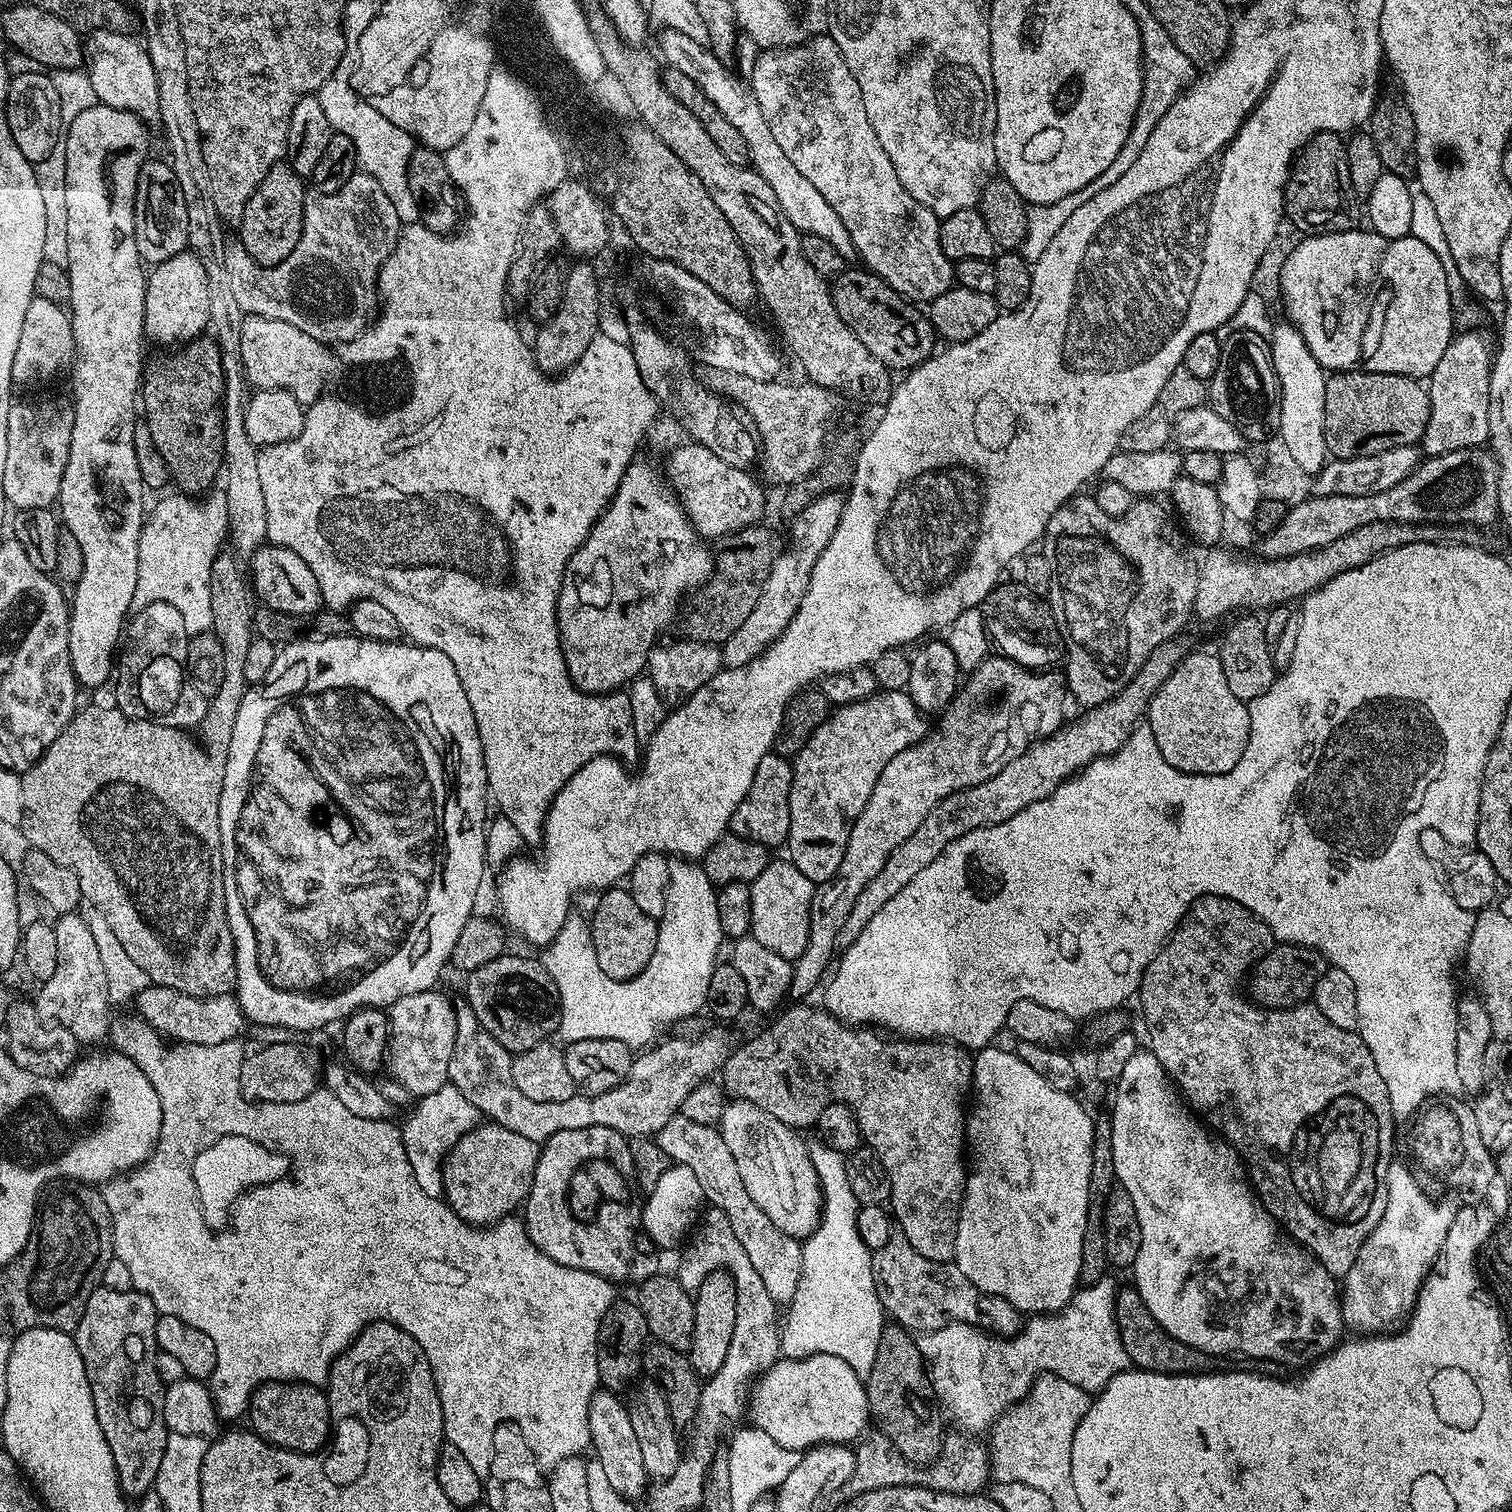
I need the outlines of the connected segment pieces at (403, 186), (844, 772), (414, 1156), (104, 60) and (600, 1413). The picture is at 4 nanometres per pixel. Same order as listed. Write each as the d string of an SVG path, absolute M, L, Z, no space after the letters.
M341 62L334 70L332 77L320 87L318 95L322 102L322 110L326 110L326 122L330 122L333 132L346 134L346 138L350 138L350 142L354 142L359 171L370 174L370 178L374 178L374 182L378 182L378 186L382 186L386 198L390 198L394 211L398 213L401 225L421 223L422 205L414 191L413 181L408 178L408 163L414 151L414 141L411 136L406 134L406 130L394 126L394 122L390 122L390 118L382 118L382 114L378 114L375 104L356 93L355 88L352 87L352 74L353 69L349 65L347 68L347 63Z
M877 691L867 700L859 700L853 704L839 705L814 734L798 750L798 754L791 757L792 785L790 786L790 830L786 841L787 855L790 863L806 878L810 878L813 885L819 886L828 881L842 866L842 854L846 854L846 842L850 838L850 830L862 814L870 794L874 794L874 782L878 782L878 774L882 774L886 762L894 758L894 754L902 754L910 746L929 735L930 727L925 713L912 701L907 691L886 692Z
M446 1083L434 1094L426 1094L415 1101L416 1109L402 1124L404 1149L406 1158L410 1158L410 1170L414 1170L414 1178L418 1178L418 1186L430 1194L430 1198L441 1198L444 1187L442 1165L444 1158L460 1139L481 1123L480 1112L470 1102L466 1102L462 1090L458 1086Z
M108 28L89 31L86 36L86 71L99 103L123 112L133 112L145 125L152 126L160 118L158 78L154 74L147 47L130 37Z
M605 1388L599 1389L592 1396L588 1411L591 1447L595 1450L593 1452L595 1459L603 1465L605 1475L613 1489L625 1499L636 1502L639 1501L639 1497L641 1499L645 1495L648 1479L645 1467L642 1466L642 1450L639 1449L634 1426L631 1425L629 1407L620 1399L622 1398L617 1393L612 1393Z

